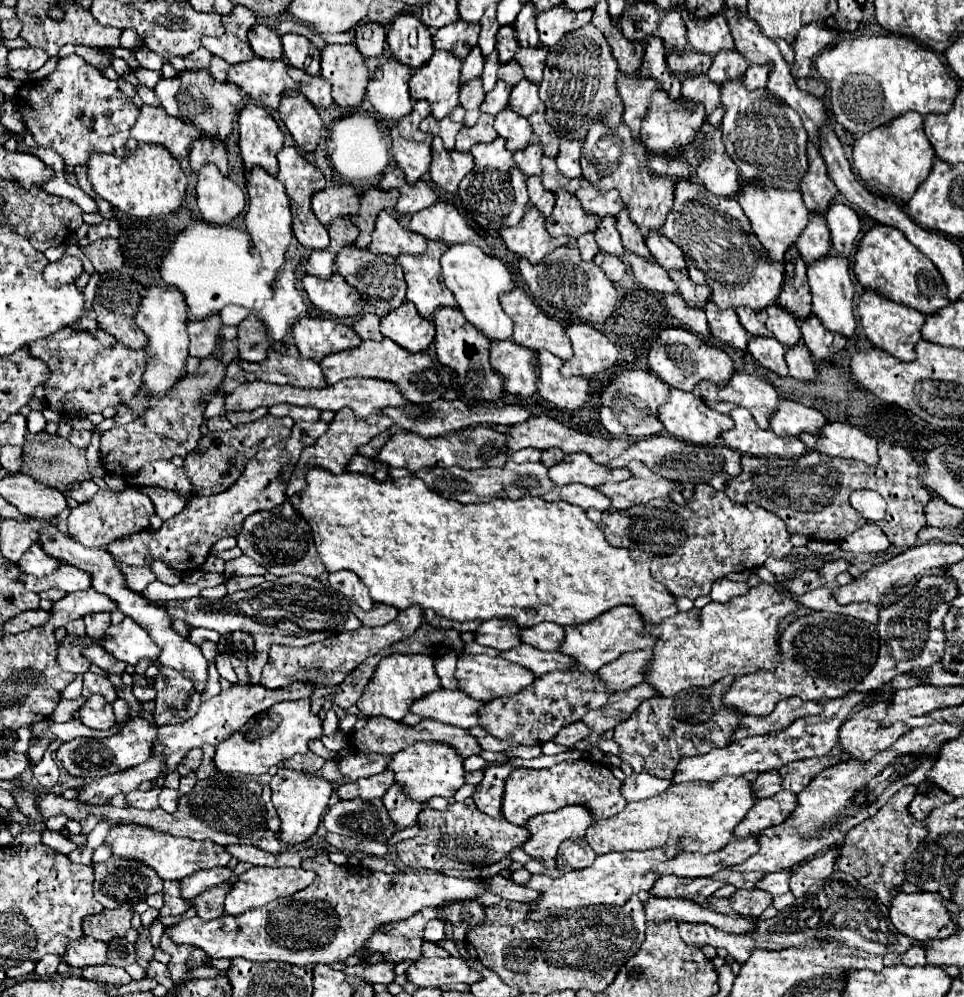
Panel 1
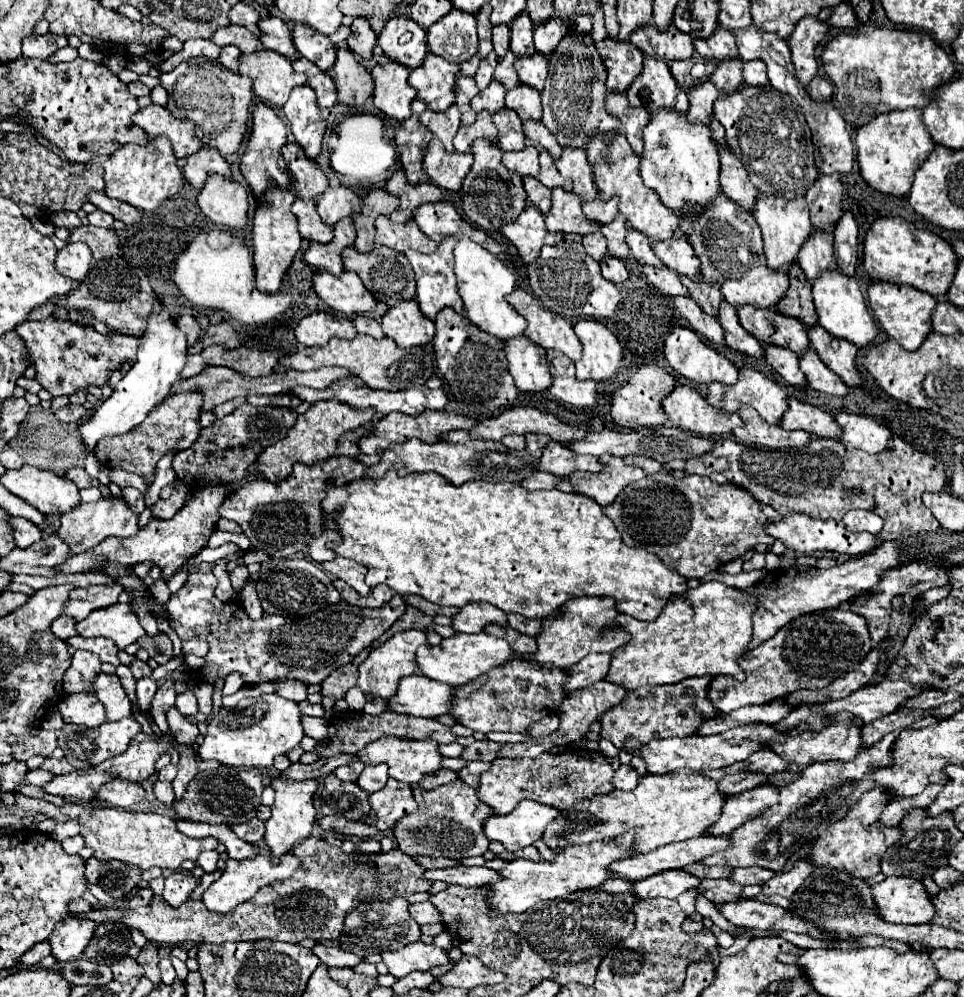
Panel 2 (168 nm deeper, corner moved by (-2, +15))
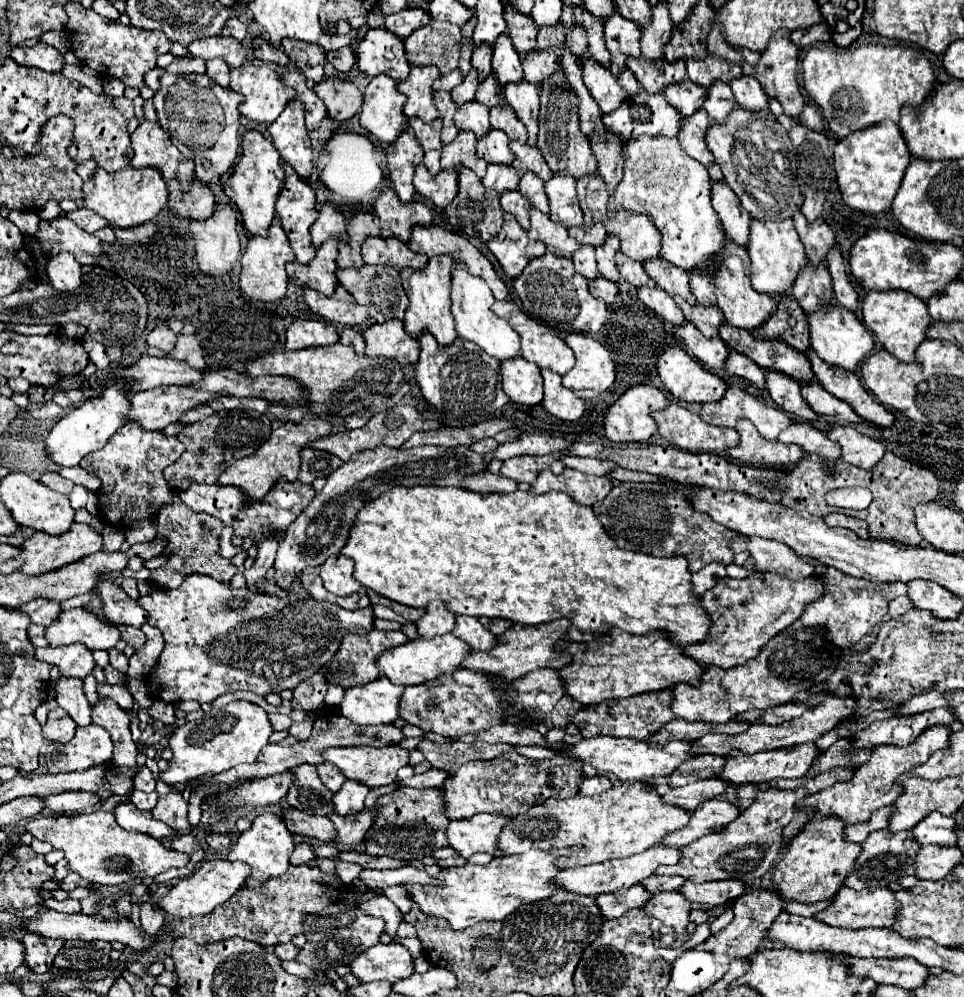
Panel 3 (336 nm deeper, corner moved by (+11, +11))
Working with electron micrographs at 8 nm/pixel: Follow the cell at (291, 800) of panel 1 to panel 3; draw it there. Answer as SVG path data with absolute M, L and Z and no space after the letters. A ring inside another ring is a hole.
M267 811L259 817L255 817L251 829L247 829L245 833L241 833L237 837L227 859L247 863L251 867L251 875L249 875L249 885L245 885L245 887L255 887L255 885L263 885L269 877L281 877L287 871L289 855L291 855L293 847L295 847L293 833L285 825L283 811L279 811L279 813Z

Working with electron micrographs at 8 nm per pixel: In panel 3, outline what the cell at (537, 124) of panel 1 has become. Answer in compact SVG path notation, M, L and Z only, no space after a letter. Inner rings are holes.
M511 141L509 147L511 147L511 151L515 153L515 157L517 157L529 171L537 173L543 181L549 181L549 179L553 177L547 161L545 161L545 157L541 157L541 151L539 151L539 149L531 147L529 143L519 143L519 141Z

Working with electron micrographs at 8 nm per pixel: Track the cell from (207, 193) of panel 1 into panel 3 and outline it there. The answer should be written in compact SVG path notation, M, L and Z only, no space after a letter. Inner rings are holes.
M227 203L227 205L217 205L215 213L207 219L195 219L189 223L189 229L193 233L193 239L197 243L195 259L201 269L201 273L209 277L221 277L227 271L231 271L233 263L239 257L241 245L239 245L239 235L237 235L237 209Z

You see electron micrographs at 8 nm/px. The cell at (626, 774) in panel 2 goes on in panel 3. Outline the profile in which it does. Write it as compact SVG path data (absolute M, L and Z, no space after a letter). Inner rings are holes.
M595 775L595 777L589 777L581 783L581 795L599 795L603 791L609 791L611 787L613 787L613 783L607 777Z

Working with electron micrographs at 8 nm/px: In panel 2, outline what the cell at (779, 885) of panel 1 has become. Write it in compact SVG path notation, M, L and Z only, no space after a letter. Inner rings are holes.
M746 867L746 869L734 869L728 877L738 885L764 885L770 877L774 877L774 873L760 867Z

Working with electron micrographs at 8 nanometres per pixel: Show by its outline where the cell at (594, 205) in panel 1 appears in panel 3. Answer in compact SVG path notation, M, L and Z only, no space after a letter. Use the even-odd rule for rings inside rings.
M601 223L597 225L579 225L579 227L569 227L569 235L575 237L581 245L601 245L605 241L607 231L603 229Z

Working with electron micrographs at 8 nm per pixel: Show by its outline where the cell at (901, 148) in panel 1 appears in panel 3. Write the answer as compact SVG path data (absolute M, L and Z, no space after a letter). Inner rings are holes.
M881 121L879 125L871 125L869 129L861 129L841 139L835 145L833 159L843 201L851 209L863 213L881 213L891 207L905 169L911 161L911 153L905 145L905 137L901 135L899 125L893 121Z

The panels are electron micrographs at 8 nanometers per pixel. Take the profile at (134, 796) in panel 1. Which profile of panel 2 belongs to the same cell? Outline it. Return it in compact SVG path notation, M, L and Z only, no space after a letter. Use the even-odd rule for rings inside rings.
M112 779L102 789L98 789L98 795L94 795L98 801L106 801L108 807L118 809L130 809L132 805L138 805L146 799L146 791L140 783L124 781L124 779Z

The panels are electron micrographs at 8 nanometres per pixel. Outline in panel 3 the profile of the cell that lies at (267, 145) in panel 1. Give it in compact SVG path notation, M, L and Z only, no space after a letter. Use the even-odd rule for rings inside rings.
M247 131L243 135L243 155L235 165L231 177L225 183L225 195L239 207L241 221L247 233L265 235L267 225L275 217L275 201L283 189L283 167L281 157L271 141L259 131Z

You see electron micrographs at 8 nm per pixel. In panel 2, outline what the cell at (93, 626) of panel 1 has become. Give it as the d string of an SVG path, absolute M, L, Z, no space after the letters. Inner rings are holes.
M92 585L92 587L86 587L86 589L72 589L70 597L66 601L64 615L72 617L74 621L82 621L94 609L102 609L102 607L116 603L120 593L122 593L120 585L112 585L112 587Z

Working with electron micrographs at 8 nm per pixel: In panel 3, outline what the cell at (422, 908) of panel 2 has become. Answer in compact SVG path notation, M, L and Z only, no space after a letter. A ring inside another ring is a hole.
M381 895L381 897L373 897L373 899L369 899L369 901L359 903L359 907L365 909L365 913L369 913L369 915L375 915L375 917L385 919L389 937L397 937L397 927L399 927L399 923L403 921L403 913L401 913L399 907L393 905L387 897L383 897L383 895Z

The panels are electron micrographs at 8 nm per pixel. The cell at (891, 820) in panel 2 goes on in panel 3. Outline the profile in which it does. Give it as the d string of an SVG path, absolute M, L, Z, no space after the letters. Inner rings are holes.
M857 823L857 825L847 825L847 839L853 843L863 843L867 835L871 833L869 823Z

